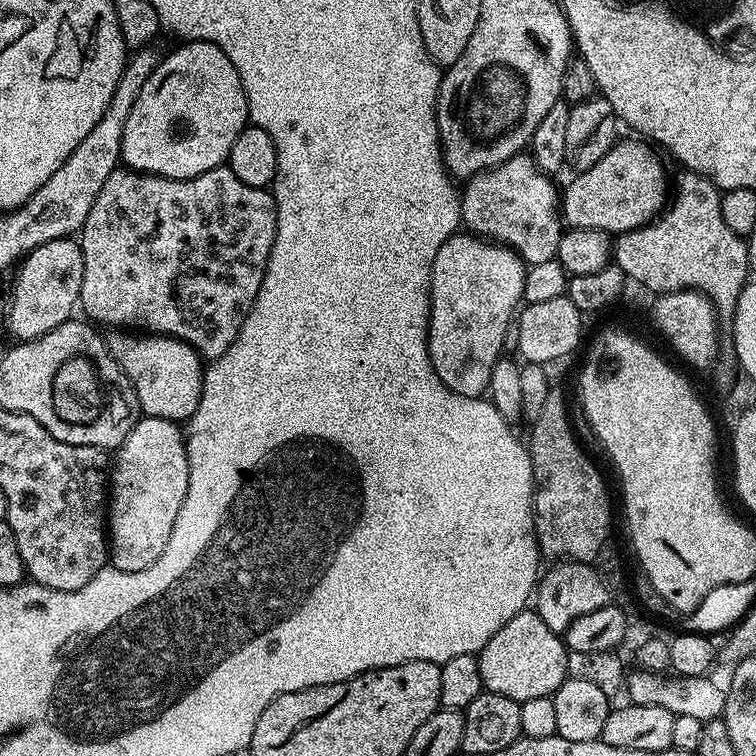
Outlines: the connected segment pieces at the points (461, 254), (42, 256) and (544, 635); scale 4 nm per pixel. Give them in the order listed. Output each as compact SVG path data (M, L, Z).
M472 234L450 237L438 250L432 267L432 309L428 319L428 353L441 383L454 395L483 397L488 390L494 362L502 358L504 339L509 339L514 313L524 299L526 265L506 246L483 242Z
M75 239L51 240L38 246L23 257L19 268L20 273L17 274L16 281L12 284L12 301L8 304L8 328L16 335L17 341L36 340L39 336L44 336L50 330L54 330L59 324L73 319L75 312L72 311L77 311L80 302L82 270L84 269L82 250Z
M525 610L510 618L510 622L506 622L506 626L502 626L502 630L491 636L480 649L480 677L487 691L497 692L511 700L522 701L551 696L560 689L560 685L569 675L567 655L569 656L569 653L566 651L565 641L552 632L550 626L546 626L546 622L542 622L542 618L534 610Z

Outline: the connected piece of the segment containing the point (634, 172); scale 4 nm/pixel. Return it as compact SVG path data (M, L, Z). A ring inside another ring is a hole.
M617 143L615 146L611 147L607 154L601 158L600 161L594 166L590 166L589 169L584 171L577 171L575 173L576 177L573 178L572 181L569 182L565 188L562 188L562 199L559 201L558 208L562 213L562 220L568 228L598 228L601 232L606 232L609 234L619 234L622 232L629 232L634 228L640 228L641 225L649 223L656 219L657 216L661 215L663 204L665 205L666 196L664 200L664 170L660 166L656 156L654 153L650 152L644 145L642 144L621 144Z

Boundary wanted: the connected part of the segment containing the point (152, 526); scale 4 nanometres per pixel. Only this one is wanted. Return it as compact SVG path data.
M144 416L133 423L132 429L126 434L126 438L120 443L120 447L115 449L114 463L110 468L110 503L106 508L106 531L110 541L110 564L111 567L122 570L123 572L137 572L146 570L162 558L162 552L166 550L166 544L170 542L170 536L174 530L174 524L178 518L179 511L182 510L186 492L188 490L188 446L185 433L181 425L175 420L163 420L153 416Z

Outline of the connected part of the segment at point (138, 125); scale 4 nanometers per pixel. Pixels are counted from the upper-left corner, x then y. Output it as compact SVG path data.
M194 40L181 45L169 56L167 53L154 74L146 78L126 118L120 158L125 165L129 164L127 167L133 173L166 180L192 180L198 174L206 174L206 170L214 170L227 161L238 134L242 134L249 123L246 94L242 78L238 78L238 70L234 70L234 62L222 54L218 45L208 40Z

